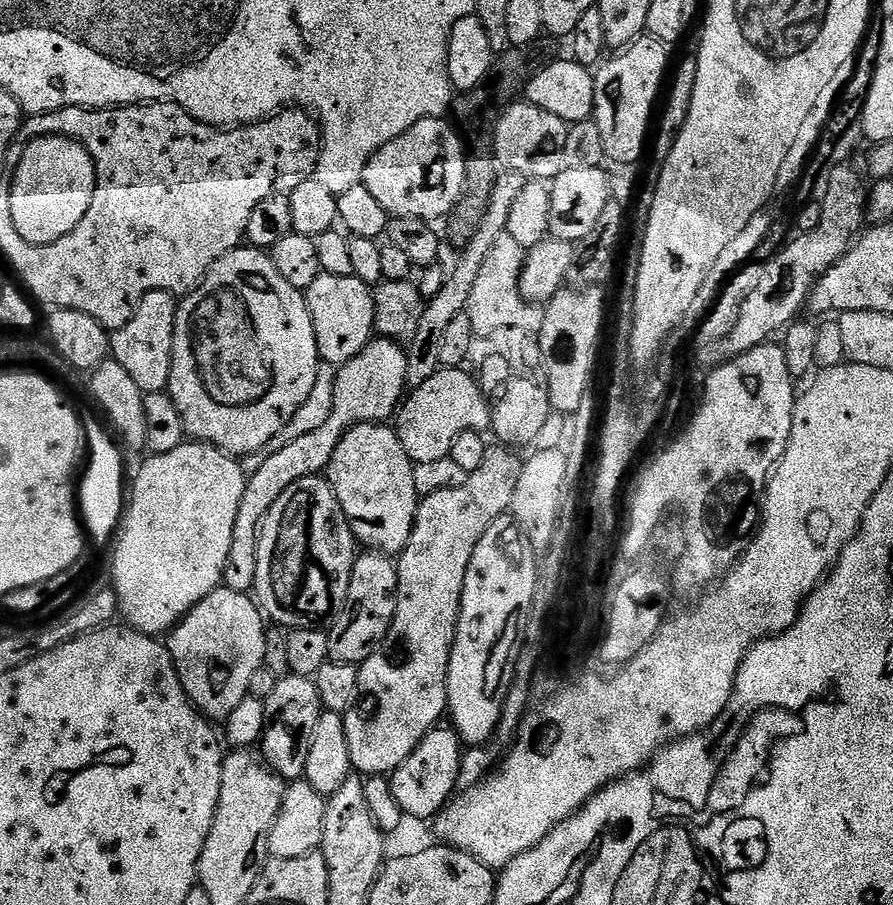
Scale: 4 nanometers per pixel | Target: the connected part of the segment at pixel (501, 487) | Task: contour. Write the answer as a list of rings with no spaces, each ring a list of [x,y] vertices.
[[[493,443],[486,450],[486,458],[482,458],[482,466],[469,472],[462,486],[454,486],[454,490],[438,490],[438,494],[430,494],[419,501],[416,524],[396,564],[396,609],[392,625],[374,654],[359,665],[360,691],[376,703],[372,721],[354,732],[350,740],[353,769],[357,773],[365,772],[360,773],[365,777],[395,772],[402,762],[406,762],[406,758],[410,758],[410,754],[414,754],[422,738],[426,738],[426,734],[443,721],[440,719],[445,719],[448,711],[448,663],[460,617],[466,570],[470,566],[474,546],[478,546],[482,534],[486,534],[489,526],[510,509],[525,463],[512,452],[515,451],[511,447]]]

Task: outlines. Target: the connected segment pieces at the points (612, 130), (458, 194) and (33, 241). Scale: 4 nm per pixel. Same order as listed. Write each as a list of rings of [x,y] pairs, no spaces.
[[[647,34],[635,39],[627,48],[611,60],[605,59],[594,72],[594,119],[602,133],[604,155],[616,164],[632,164],[640,155],[645,155],[644,139],[648,136],[648,123],[652,120],[652,107],[656,104],[656,95],[660,92],[660,83],[664,80],[664,71],[668,68],[669,45]]]
[[[444,118],[419,120],[410,130],[386,142],[372,155],[370,162],[366,162],[362,183],[389,217],[443,221],[464,196],[468,165],[466,144],[461,133],[446,121]]]
[[[52,133],[27,143],[13,173],[10,214],[14,228],[31,245],[50,245],[74,230],[86,216],[96,189],[96,164],[84,145]]]

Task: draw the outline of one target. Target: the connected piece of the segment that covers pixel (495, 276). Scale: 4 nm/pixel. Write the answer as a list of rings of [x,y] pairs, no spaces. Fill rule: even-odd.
[[[507,234],[500,236],[490,254],[486,254],[486,262],[482,262],[474,290],[470,290],[466,309],[477,337],[484,338],[487,332],[496,332],[499,328],[513,328],[511,331],[516,334],[539,333],[544,308],[529,302],[520,289],[520,271],[524,269],[525,255],[526,250]]]

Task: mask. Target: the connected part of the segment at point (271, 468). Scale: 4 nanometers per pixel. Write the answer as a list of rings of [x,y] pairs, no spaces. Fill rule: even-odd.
[[[373,338],[357,356],[350,358],[350,362],[337,367],[336,381],[334,382],[334,410],[330,414],[330,419],[320,429],[312,431],[311,434],[305,434],[302,438],[294,438],[294,442],[290,442],[290,446],[282,446],[282,450],[278,450],[278,454],[266,458],[266,462],[259,468],[258,474],[247,477],[242,502],[238,502],[238,518],[234,522],[234,538],[230,538],[230,554],[228,555],[228,565],[224,567],[223,587],[235,592],[246,593],[251,593],[255,589],[256,575],[258,574],[260,525],[263,524],[269,510],[274,506],[274,502],[278,502],[278,498],[284,491],[290,486],[294,486],[294,482],[298,482],[302,478],[321,475],[327,469],[338,442],[351,428],[369,422],[388,422],[395,417],[406,396],[407,357],[407,351],[397,341]]]

